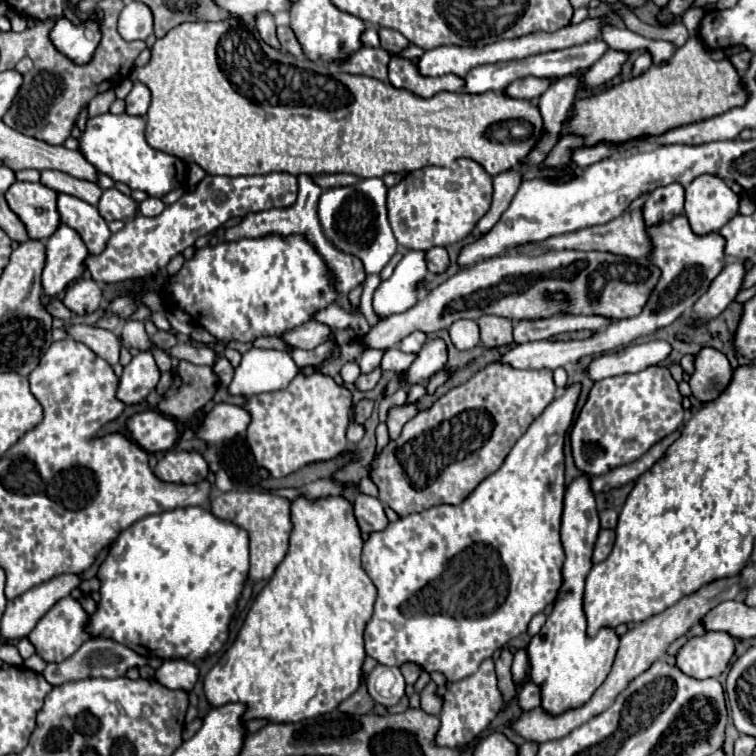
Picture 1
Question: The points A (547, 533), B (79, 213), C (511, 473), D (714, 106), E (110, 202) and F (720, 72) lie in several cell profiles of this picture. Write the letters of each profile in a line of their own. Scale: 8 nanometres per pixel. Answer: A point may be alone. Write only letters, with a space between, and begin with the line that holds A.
A C
B
D F
E

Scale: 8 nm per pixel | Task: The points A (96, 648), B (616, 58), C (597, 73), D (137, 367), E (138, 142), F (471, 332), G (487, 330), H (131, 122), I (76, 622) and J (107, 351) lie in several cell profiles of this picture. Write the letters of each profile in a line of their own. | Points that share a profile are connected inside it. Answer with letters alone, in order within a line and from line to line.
A
B C
D
E H
F
G
I
J

